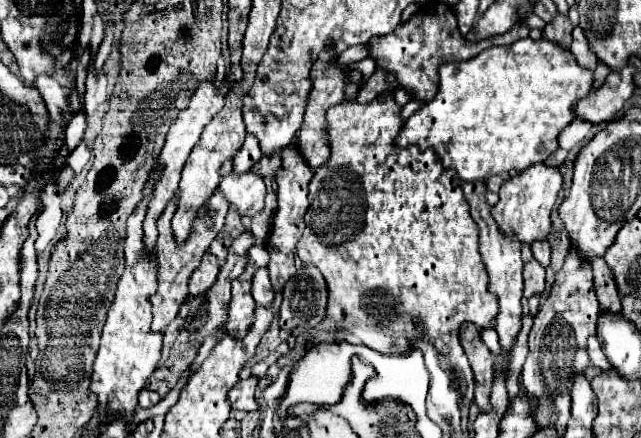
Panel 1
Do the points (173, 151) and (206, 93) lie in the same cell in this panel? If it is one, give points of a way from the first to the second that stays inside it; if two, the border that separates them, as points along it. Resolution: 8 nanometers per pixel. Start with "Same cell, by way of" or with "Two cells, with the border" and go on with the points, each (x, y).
Same cell, by way of (193, 125)

